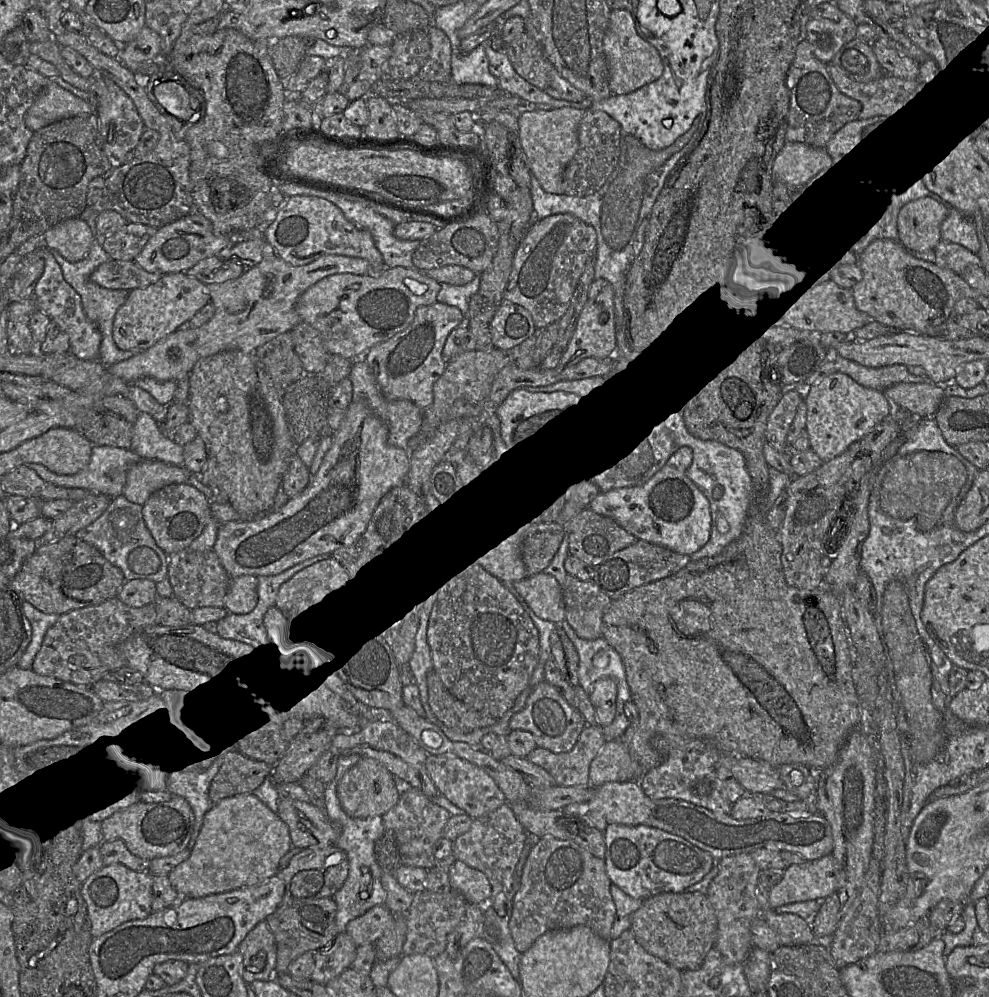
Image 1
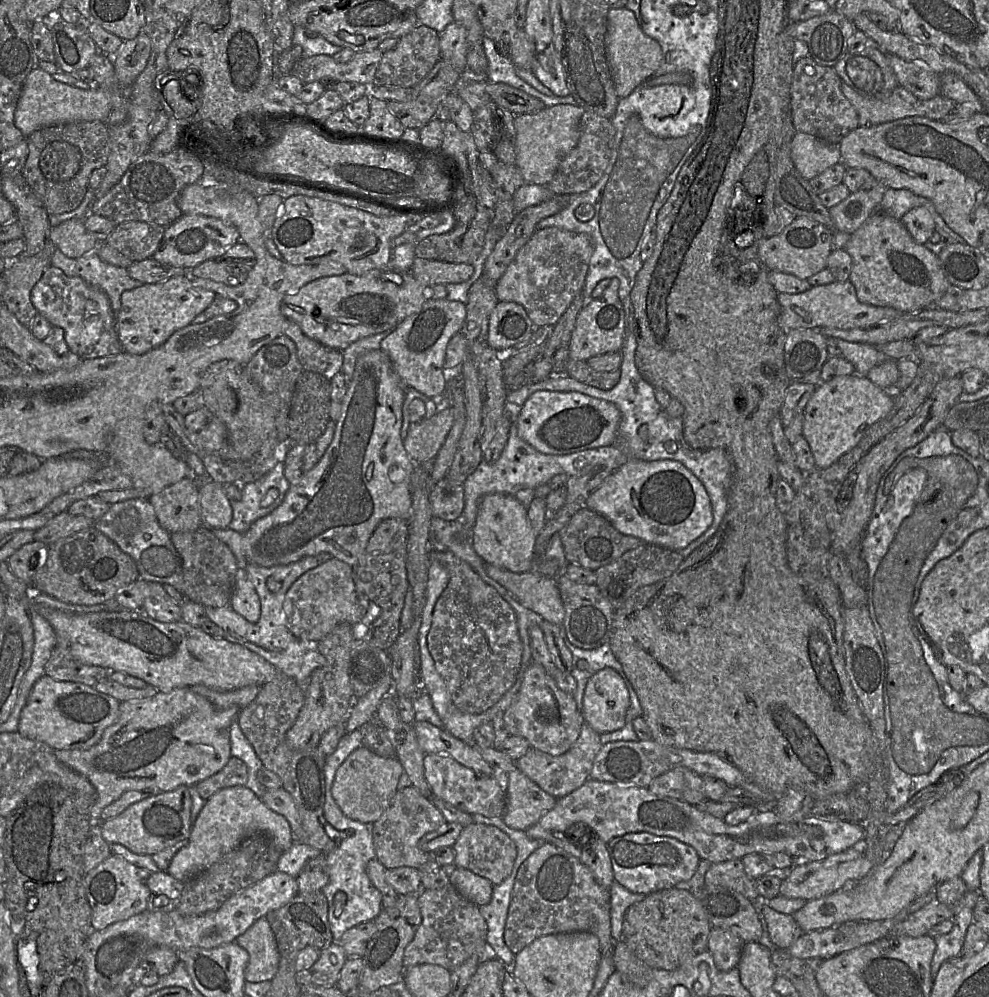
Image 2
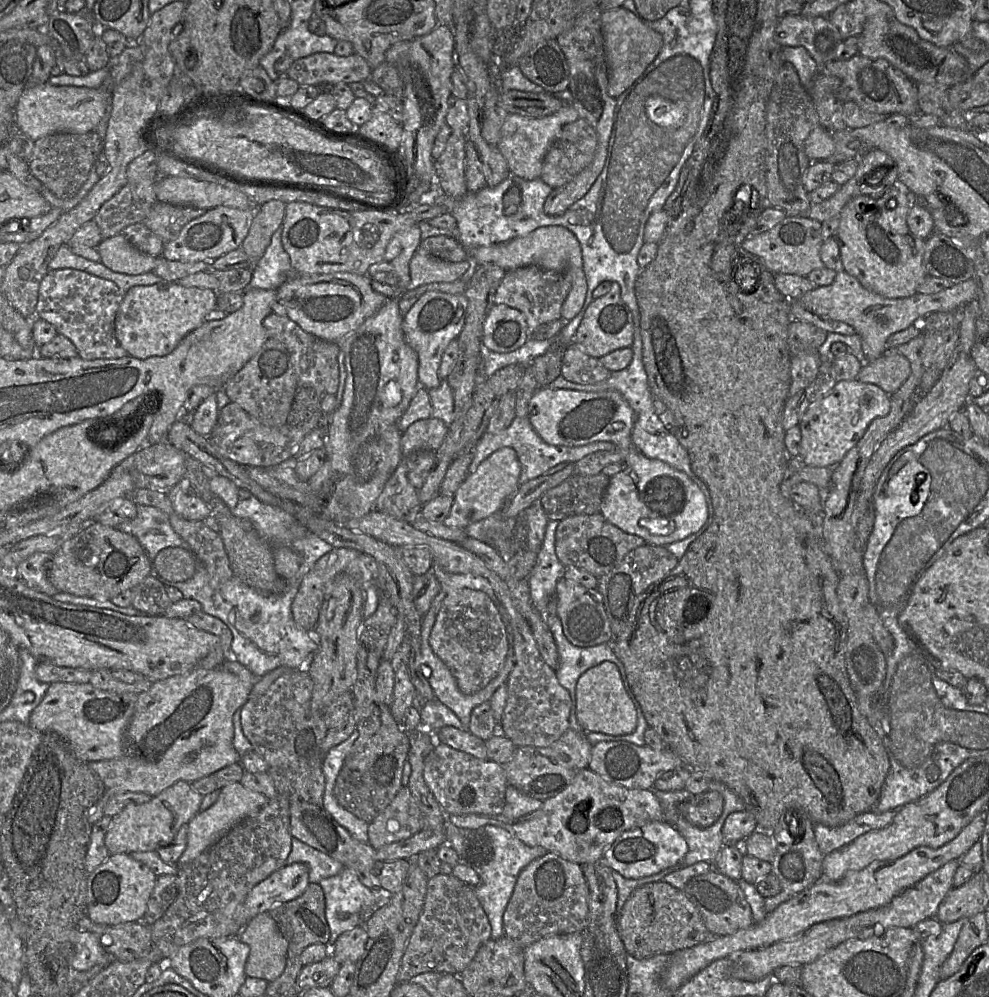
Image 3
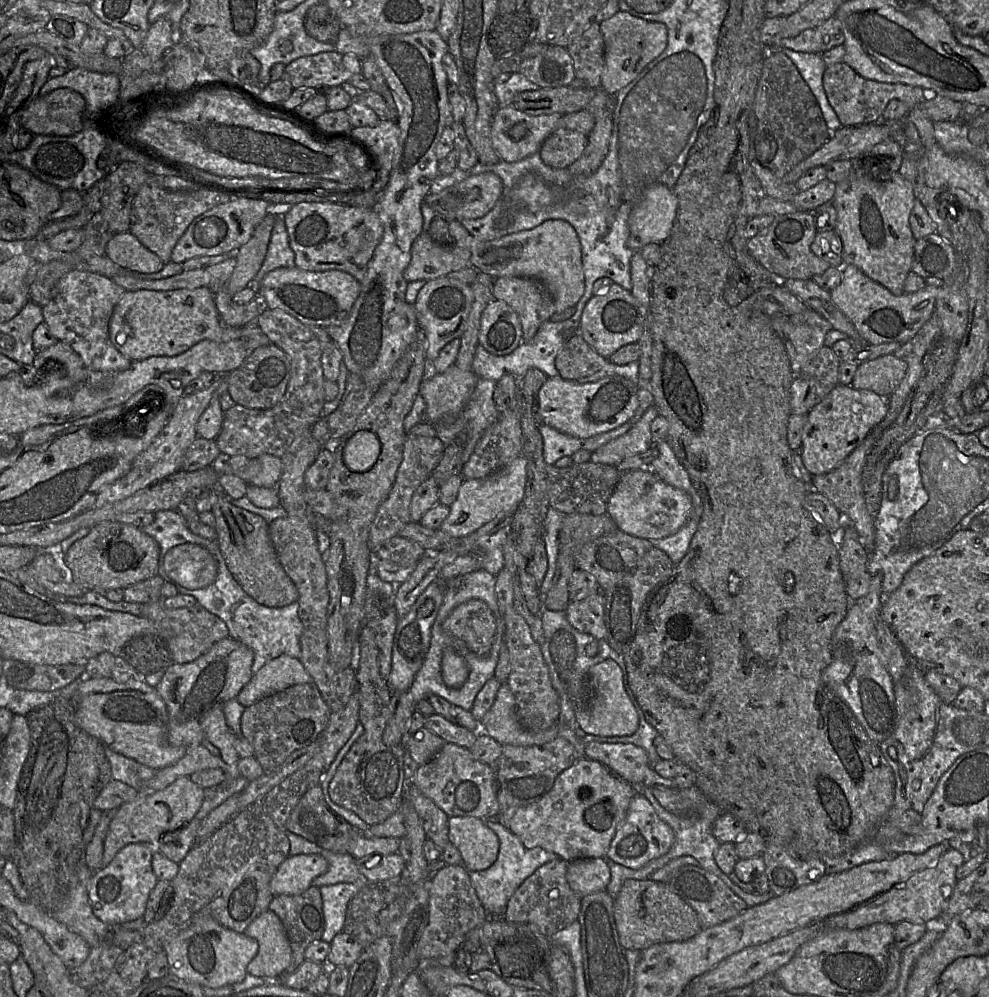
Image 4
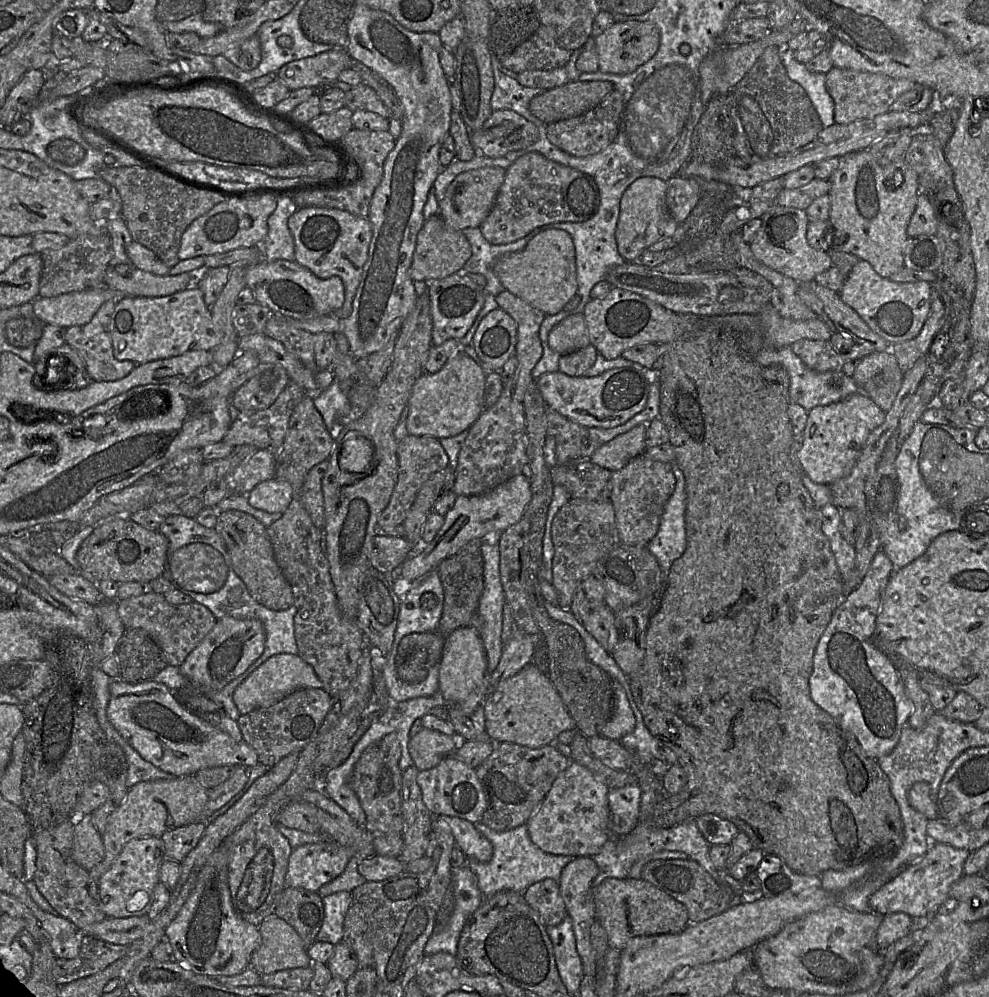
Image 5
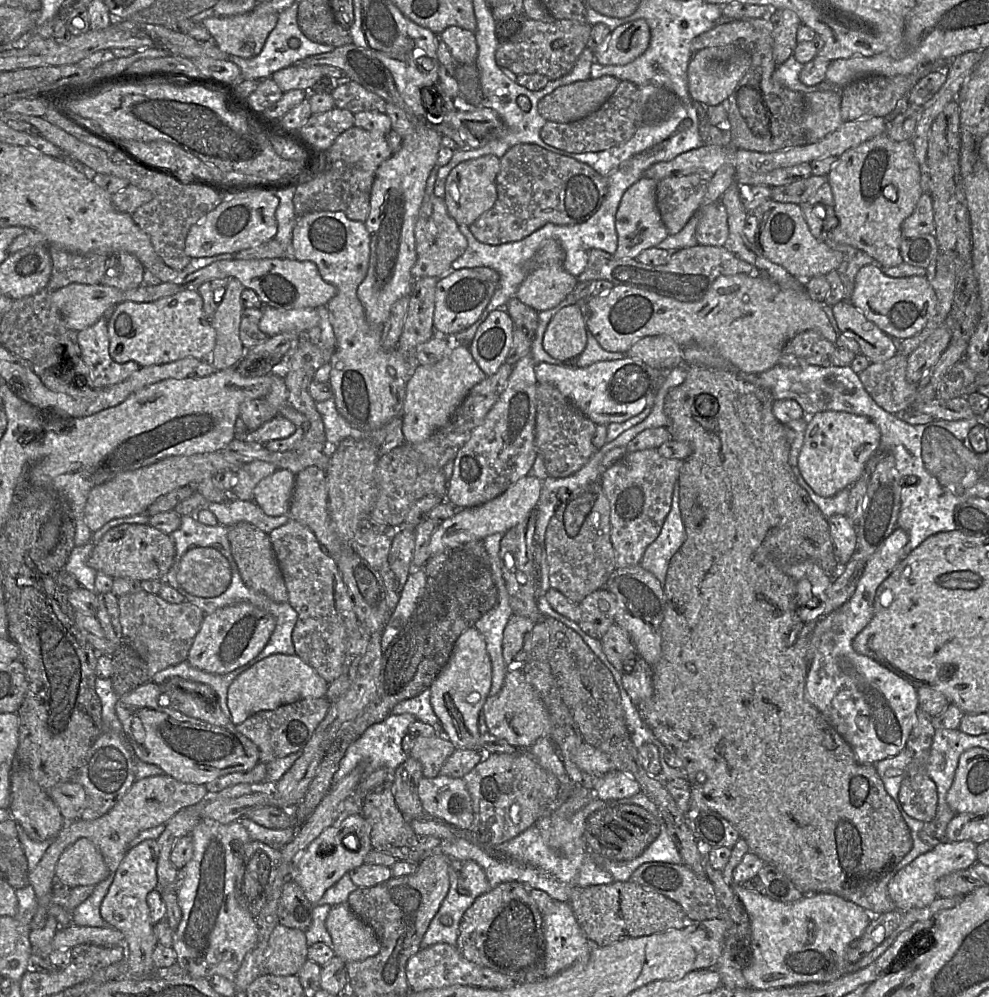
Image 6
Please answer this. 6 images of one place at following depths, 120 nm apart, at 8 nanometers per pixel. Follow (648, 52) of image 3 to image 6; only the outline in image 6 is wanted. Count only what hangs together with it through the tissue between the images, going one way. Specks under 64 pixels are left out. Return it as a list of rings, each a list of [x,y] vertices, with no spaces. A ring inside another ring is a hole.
[[[646,20],[628,22],[611,32],[610,37],[596,51],[595,61],[601,65],[626,65],[642,55],[649,47],[650,41],[651,30]]]

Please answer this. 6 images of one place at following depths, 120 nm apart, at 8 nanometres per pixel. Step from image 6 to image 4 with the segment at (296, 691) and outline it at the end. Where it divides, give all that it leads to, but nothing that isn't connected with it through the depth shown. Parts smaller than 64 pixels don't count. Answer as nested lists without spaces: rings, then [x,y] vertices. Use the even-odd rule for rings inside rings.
[[[282,655],[267,662],[241,689],[236,700],[247,708],[286,688],[313,683],[300,659]]]

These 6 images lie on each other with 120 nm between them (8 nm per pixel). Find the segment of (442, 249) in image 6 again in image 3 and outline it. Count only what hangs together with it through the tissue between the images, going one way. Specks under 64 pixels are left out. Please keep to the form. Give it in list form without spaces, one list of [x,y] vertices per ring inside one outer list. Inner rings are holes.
[[[417,250],[410,261],[410,282],[407,291],[434,282],[453,282],[459,280],[468,270],[467,259],[450,262]]]

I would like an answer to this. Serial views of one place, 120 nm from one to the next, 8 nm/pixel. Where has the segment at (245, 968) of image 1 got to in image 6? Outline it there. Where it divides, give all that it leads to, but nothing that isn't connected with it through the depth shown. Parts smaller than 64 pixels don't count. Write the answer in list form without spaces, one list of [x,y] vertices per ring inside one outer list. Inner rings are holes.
[[[278,924],[269,938],[264,973],[298,974],[306,960],[308,944],[305,931]]]

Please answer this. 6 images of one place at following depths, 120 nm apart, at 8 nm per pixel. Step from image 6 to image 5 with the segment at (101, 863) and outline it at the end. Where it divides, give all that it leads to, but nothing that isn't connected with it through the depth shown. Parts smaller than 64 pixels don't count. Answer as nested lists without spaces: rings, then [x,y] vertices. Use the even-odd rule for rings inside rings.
[[[91,814],[84,815],[73,825],[74,844],[71,859],[91,871],[104,857],[102,837],[94,826]]]

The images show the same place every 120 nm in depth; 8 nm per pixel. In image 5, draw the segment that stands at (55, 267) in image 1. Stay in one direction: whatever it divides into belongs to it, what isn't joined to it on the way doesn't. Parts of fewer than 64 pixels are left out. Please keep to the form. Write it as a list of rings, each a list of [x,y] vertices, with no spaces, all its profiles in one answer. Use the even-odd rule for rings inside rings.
[[[113,299],[104,302],[87,324],[66,328],[66,343],[72,346],[80,354],[92,381],[119,380],[127,376],[136,365],[129,360],[117,360],[113,355],[109,323],[116,302],[117,300]]]

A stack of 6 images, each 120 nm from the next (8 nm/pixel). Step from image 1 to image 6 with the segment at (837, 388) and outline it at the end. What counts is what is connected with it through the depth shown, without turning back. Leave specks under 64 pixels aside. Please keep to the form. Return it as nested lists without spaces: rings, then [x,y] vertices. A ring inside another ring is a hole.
[[[841,411],[819,412],[807,417],[798,469],[807,484],[822,497],[832,497],[849,489],[863,475],[868,460],[879,450],[881,433],[865,416]]]

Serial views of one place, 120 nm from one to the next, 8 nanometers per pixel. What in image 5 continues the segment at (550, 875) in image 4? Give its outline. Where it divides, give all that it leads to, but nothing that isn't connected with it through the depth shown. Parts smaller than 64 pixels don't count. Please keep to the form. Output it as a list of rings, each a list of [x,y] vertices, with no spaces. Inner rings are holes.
[[[547,878],[536,882],[523,891],[523,896],[546,927],[560,924],[568,915],[559,881]]]

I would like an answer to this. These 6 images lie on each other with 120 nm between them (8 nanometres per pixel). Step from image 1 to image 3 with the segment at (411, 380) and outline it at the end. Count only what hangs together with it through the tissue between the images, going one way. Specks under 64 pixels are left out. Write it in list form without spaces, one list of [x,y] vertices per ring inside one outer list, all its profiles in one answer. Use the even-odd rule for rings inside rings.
[[[440,291],[423,293],[403,316],[402,331],[407,343],[418,357],[417,377],[419,386],[426,390],[437,388],[441,358],[449,342],[457,339],[465,322],[467,298],[464,294],[448,294]]]

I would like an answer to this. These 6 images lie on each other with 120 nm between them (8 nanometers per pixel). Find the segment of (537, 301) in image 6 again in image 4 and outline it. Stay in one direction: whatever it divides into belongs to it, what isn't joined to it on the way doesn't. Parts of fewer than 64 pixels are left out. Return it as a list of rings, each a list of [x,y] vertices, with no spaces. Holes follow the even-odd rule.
[[[547,220],[540,225],[491,241],[474,238],[460,223],[448,222],[455,245],[470,252],[470,265],[493,278],[528,277],[541,282],[550,292],[556,313],[576,306],[585,291],[581,244],[574,227],[564,220]]]

